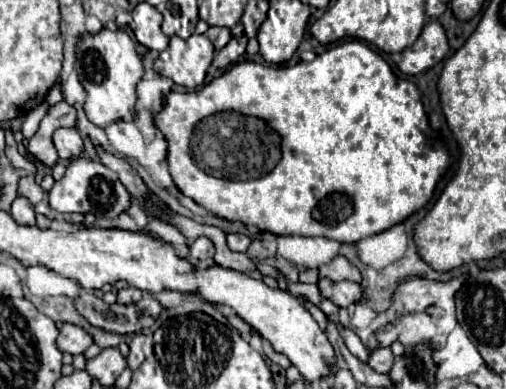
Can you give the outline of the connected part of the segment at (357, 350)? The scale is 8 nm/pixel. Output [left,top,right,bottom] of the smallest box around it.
[336,321,368,361]

